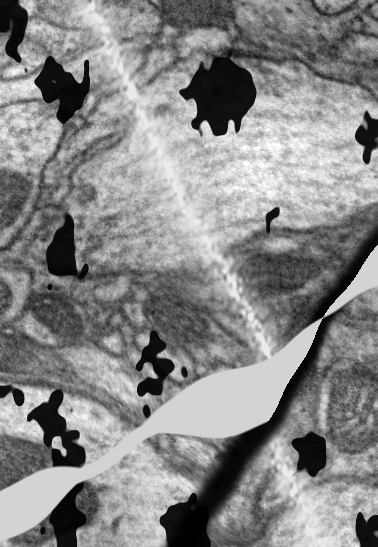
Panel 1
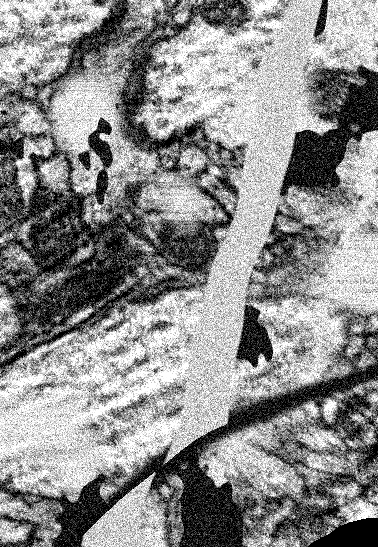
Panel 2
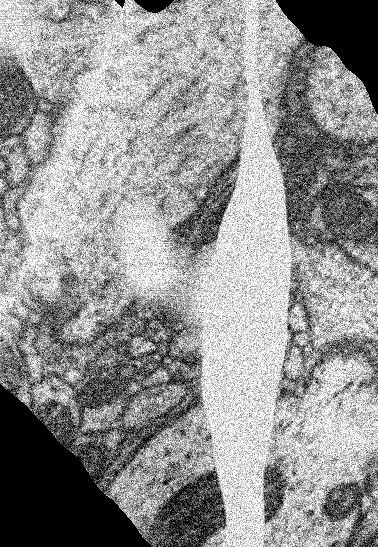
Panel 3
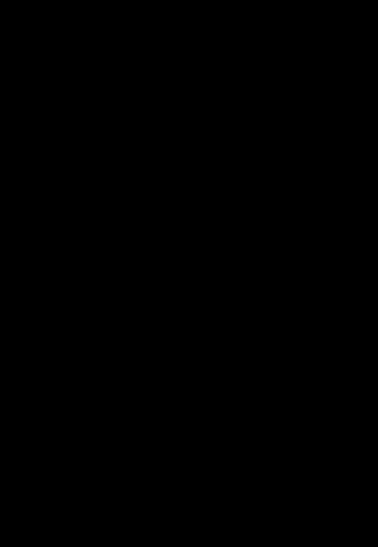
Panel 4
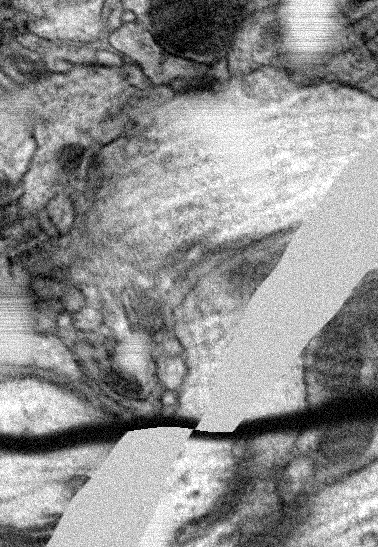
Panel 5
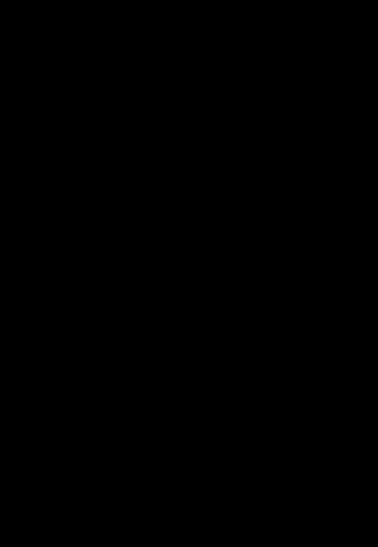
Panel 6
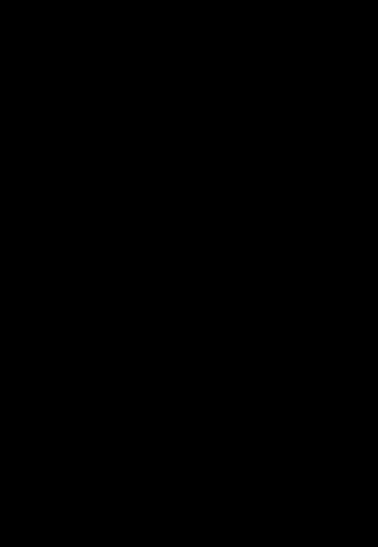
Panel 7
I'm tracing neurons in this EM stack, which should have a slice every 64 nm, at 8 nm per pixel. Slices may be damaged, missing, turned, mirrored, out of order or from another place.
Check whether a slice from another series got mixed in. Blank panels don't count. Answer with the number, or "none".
none

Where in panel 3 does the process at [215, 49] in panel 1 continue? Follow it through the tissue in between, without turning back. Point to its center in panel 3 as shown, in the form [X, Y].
[36, 137]

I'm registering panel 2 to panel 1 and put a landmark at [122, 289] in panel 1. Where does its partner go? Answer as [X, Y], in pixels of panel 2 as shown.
[274, 276]

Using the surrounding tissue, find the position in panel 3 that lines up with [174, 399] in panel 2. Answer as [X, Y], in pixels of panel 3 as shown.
[104, 185]

